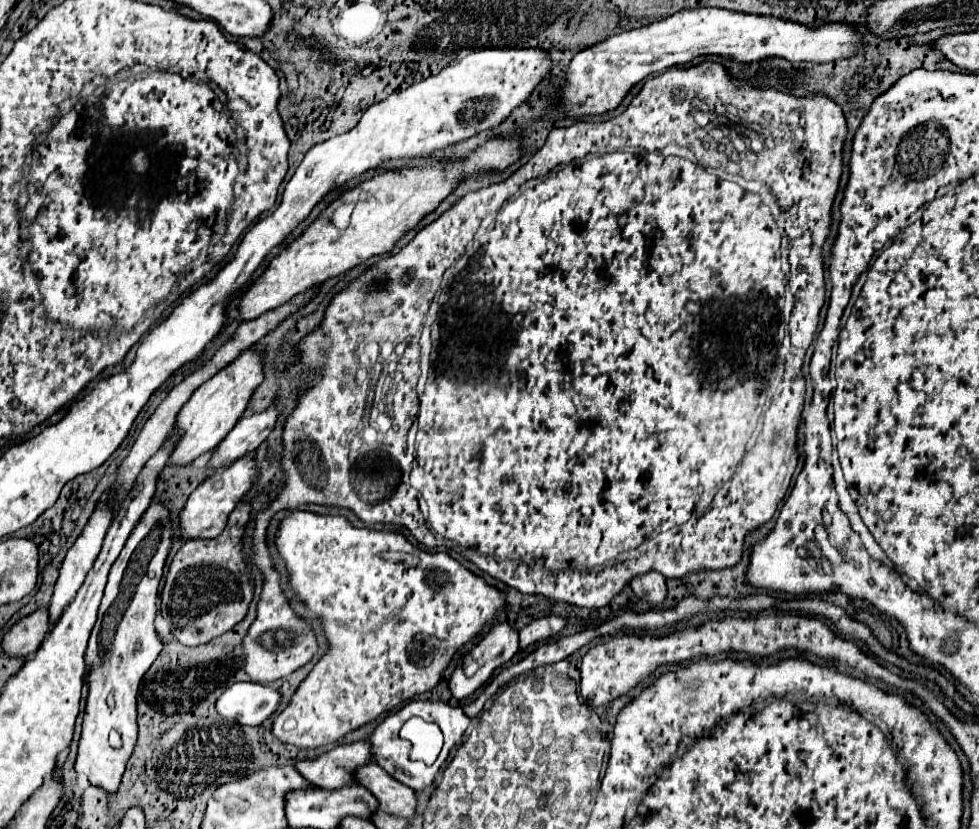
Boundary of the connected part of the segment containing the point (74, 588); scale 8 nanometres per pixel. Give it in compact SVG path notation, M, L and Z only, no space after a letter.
M102 504L96 506L94 514L90 516L86 528L82 530L82 534L78 536L76 544L68 550L64 562L62 562L62 568L60 568L60 578L56 582L56 588L54 588L54 594L52 594L52 600L50 600L50 606L48 606L48 614L50 614L50 624L56 624L62 616L62 612L72 604L74 596L78 594L82 582L86 580L86 574L90 572L90 568L94 566L98 554L100 554L100 548L102 548L102 542L104 542L104 536L106 536L106 530L110 528L110 522L112 522L112 512L106 510Z

